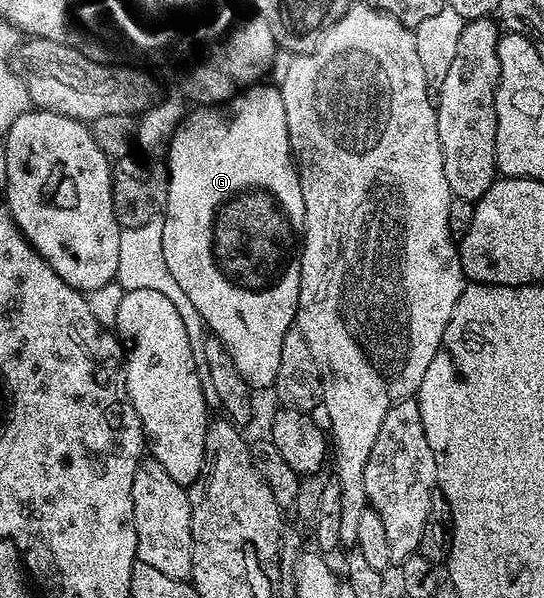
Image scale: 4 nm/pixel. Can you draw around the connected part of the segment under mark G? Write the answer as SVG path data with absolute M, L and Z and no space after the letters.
M266 82L250 86L241 94L235 95L229 102L221 106L202 106L199 112L185 117L174 129L168 141L170 153L164 156L166 169L170 172L168 182L168 198L166 210L162 216L164 222L164 260L176 283L188 294L190 301L202 315L205 327L213 335L224 342L228 354L232 354L232 362L236 362L236 370L246 379L251 389L269 389L280 370L280 350L284 346L284 338L292 331L298 315L298 299L300 298L300 278L302 277L302 254L300 237L306 227L304 214L304 194L300 190L300 178L294 162L294 154L290 150L290 134L284 112L284 98L277 87L269 88Z

